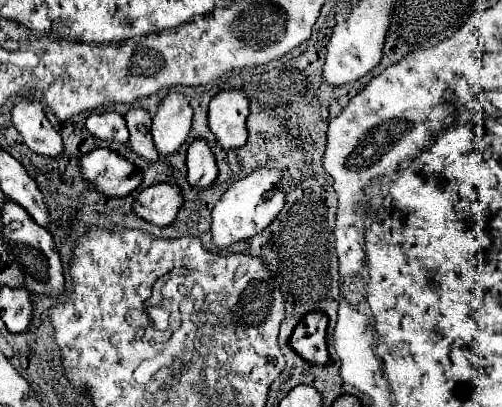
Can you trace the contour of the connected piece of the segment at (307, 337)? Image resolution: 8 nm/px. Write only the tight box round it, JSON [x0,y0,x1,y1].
[289,311,327,365]

